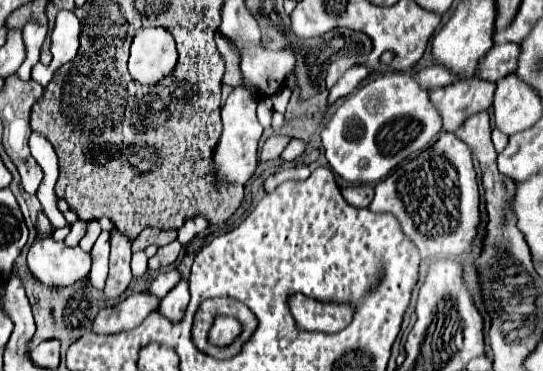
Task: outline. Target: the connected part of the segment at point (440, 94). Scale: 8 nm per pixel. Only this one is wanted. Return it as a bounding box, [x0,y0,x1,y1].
[430,76,496,130]

